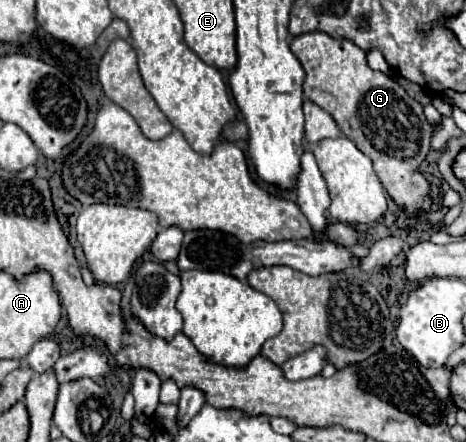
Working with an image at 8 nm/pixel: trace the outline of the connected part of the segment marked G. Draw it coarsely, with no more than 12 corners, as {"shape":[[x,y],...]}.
{"shape":[[292,39],[304,95],[408,215],[434,125],[348,39]]}

